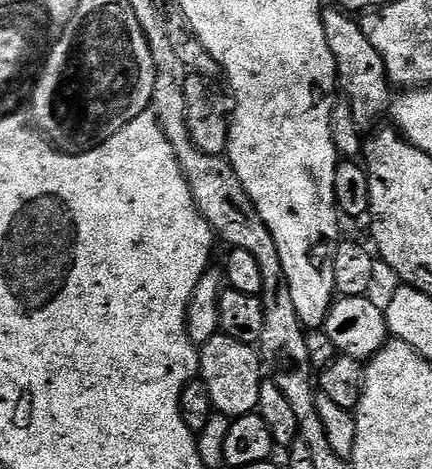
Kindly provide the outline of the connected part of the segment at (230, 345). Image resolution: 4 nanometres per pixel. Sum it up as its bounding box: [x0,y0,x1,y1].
[198,331,264,419]

